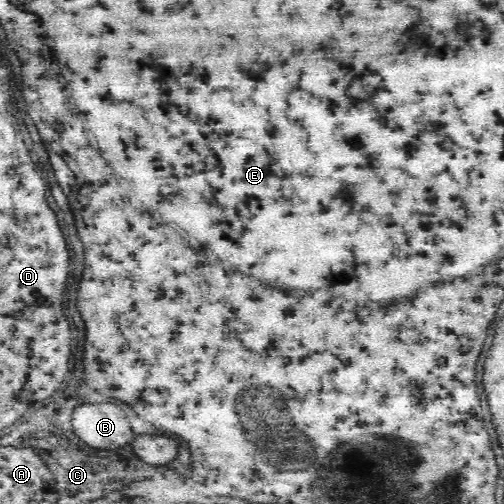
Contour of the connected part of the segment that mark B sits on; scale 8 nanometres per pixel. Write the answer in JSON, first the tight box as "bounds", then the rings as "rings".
{"bounds":[74,404,135,448],"rings":[[[84,404],[74,410],[74,432],[94,448],[120,448],[135,439],[126,413],[117,404]]]}

